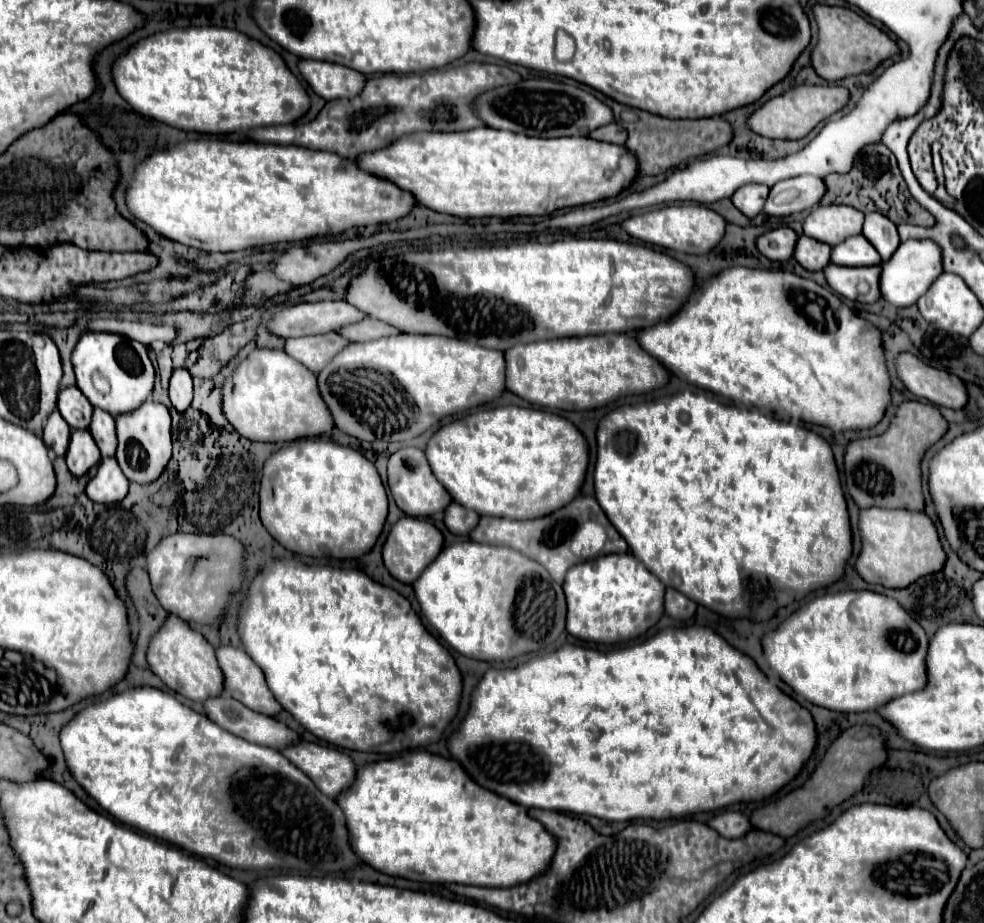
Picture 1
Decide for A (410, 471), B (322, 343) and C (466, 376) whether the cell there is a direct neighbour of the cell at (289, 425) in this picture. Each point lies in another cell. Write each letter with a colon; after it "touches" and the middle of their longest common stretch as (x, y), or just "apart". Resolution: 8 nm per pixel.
A: apart
B: touches (299, 362)
C: touches (325, 401)

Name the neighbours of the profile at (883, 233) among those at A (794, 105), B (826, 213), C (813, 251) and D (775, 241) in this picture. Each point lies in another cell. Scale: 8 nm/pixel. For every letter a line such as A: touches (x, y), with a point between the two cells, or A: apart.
A: apart
B: touches (862, 224)
C: apart
D: apart

